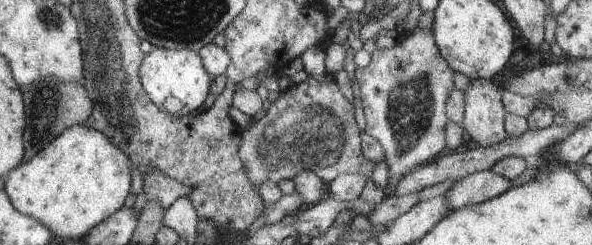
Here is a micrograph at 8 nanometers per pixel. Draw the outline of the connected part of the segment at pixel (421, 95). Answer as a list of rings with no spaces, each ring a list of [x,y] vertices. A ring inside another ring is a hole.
[[[415,27],[409,35],[398,35],[397,45],[391,49],[376,49],[367,67],[355,69],[359,95],[367,125],[365,133],[383,146],[385,161],[389,168],[389,185],[397,185],[401,177],[420,168],[422,163],[434,161],[448,148],[448,99],[453,91],[453,69],[433,41],[432,29]]]

